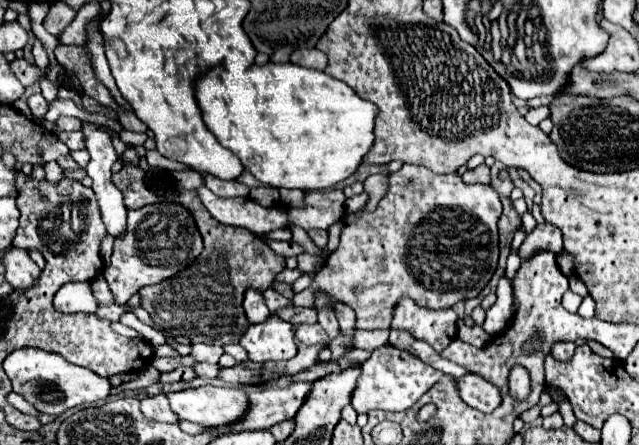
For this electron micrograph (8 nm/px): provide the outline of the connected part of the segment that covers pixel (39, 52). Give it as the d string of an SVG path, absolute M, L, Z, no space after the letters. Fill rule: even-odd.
M35 40L35 44L33 44L33 58L35 58L35 64L37 64L39 68L45 68L45 66L49 64L45 46L43 46L39 40Z

